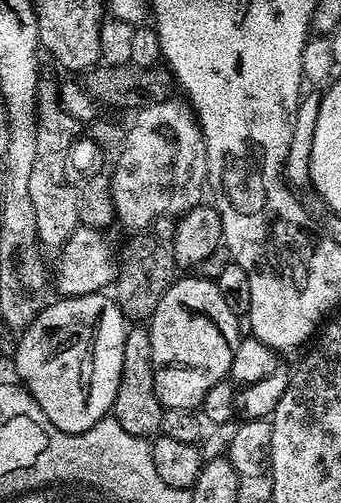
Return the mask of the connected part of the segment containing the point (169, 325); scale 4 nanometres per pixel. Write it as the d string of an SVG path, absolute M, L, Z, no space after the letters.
M196 276L173 280L149 318L155 390L164 410L198 410L209 387L230 374L233 355L241 340L240 318L225 303L218 284L206 276Z

